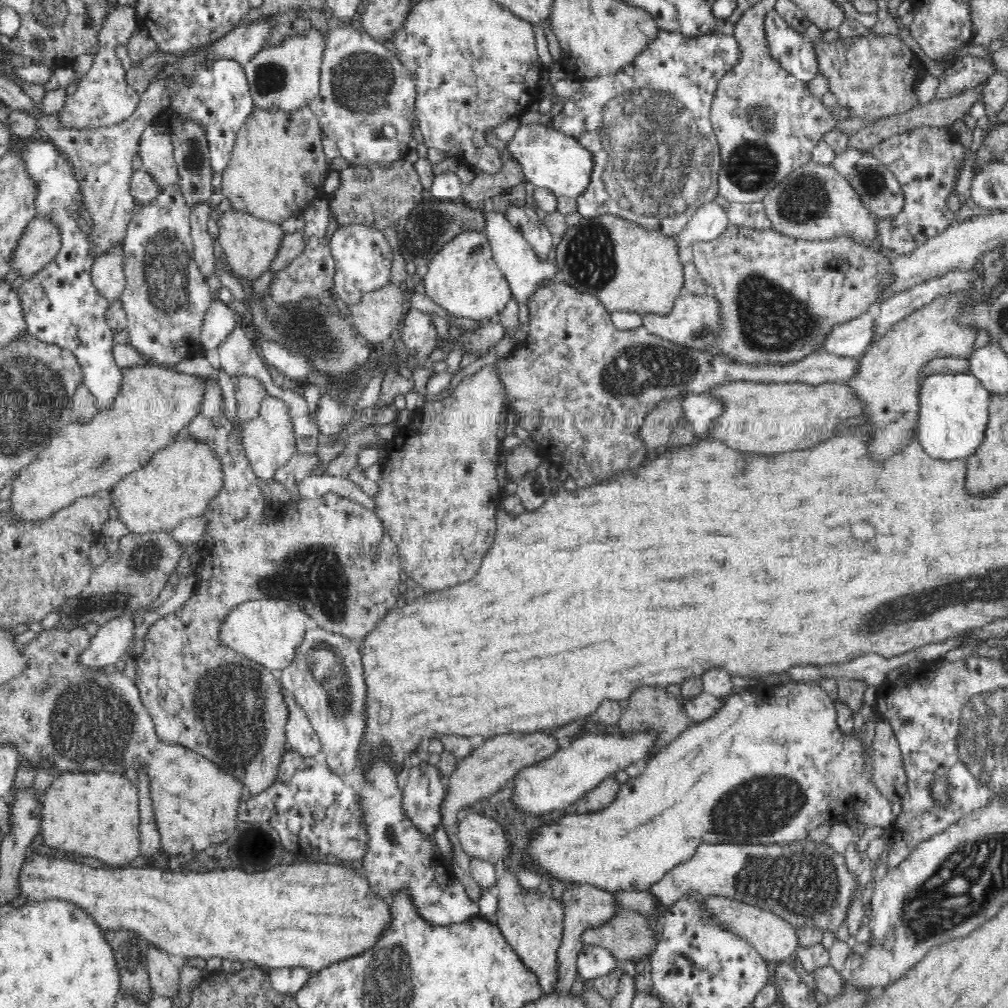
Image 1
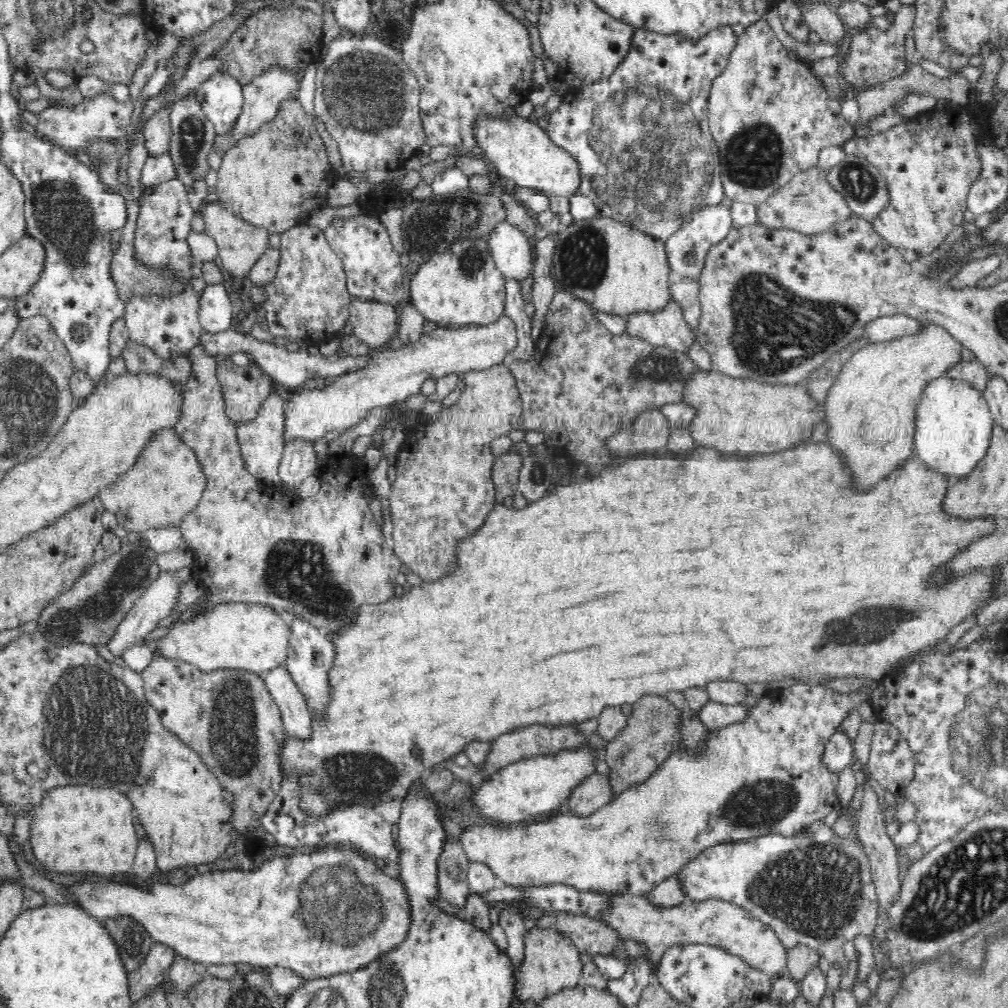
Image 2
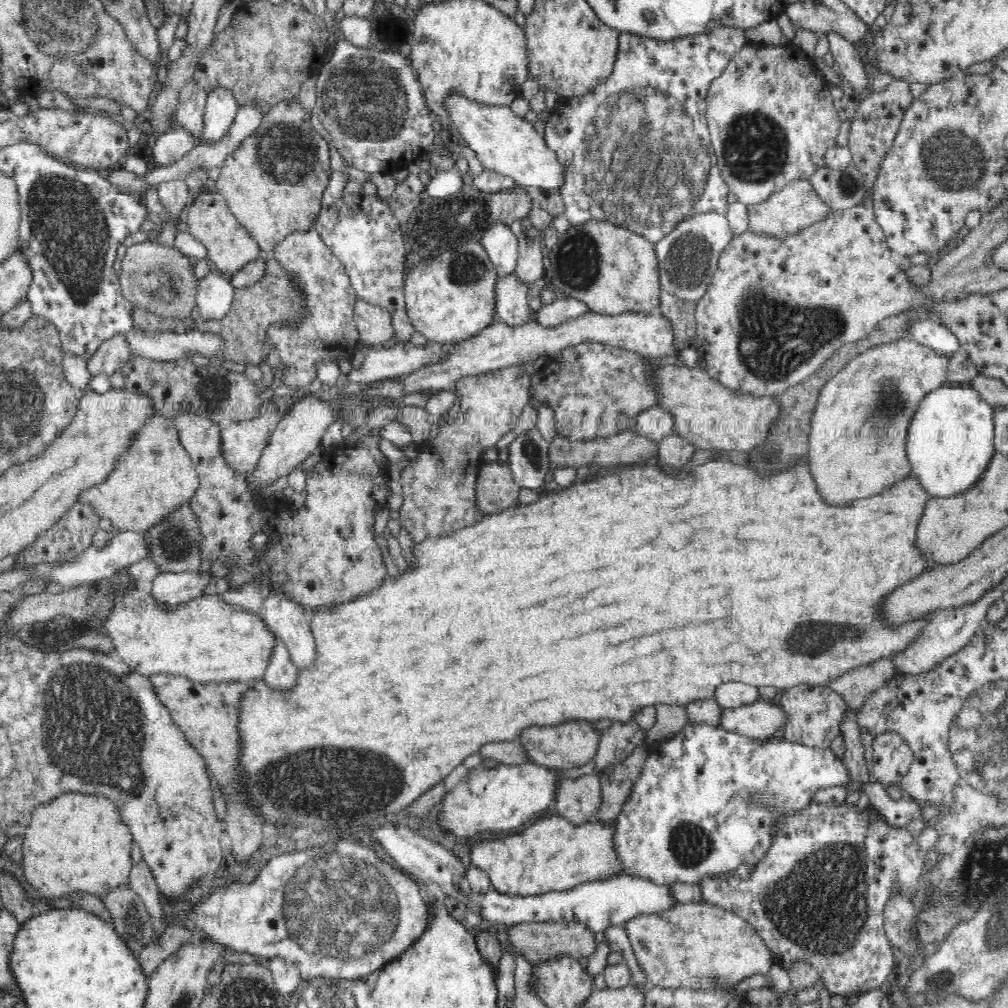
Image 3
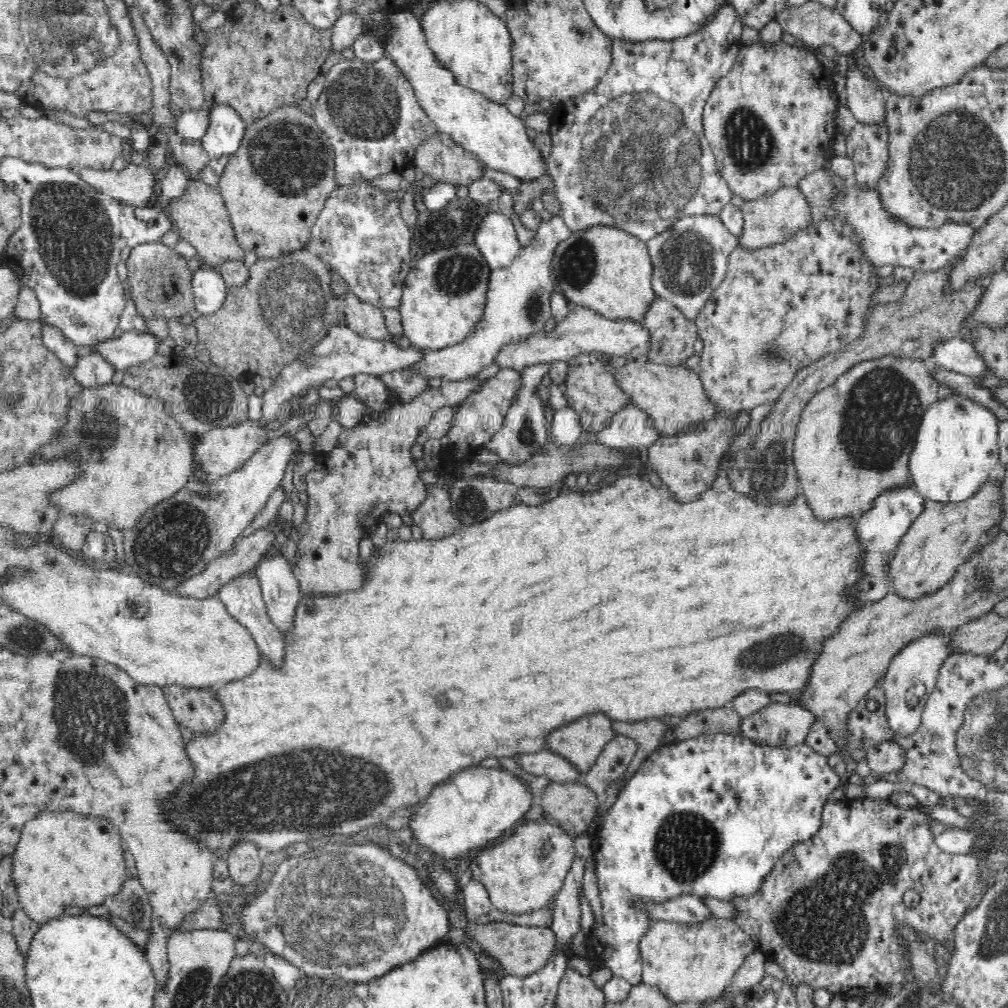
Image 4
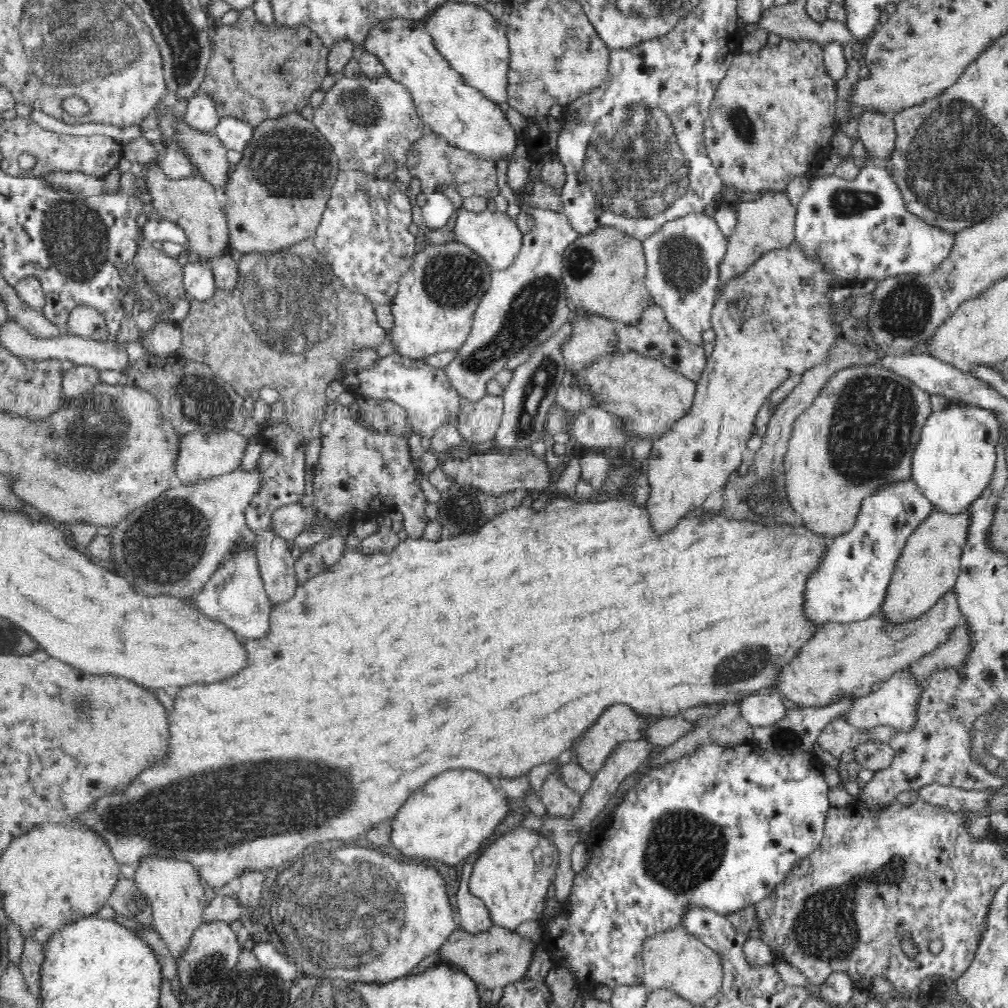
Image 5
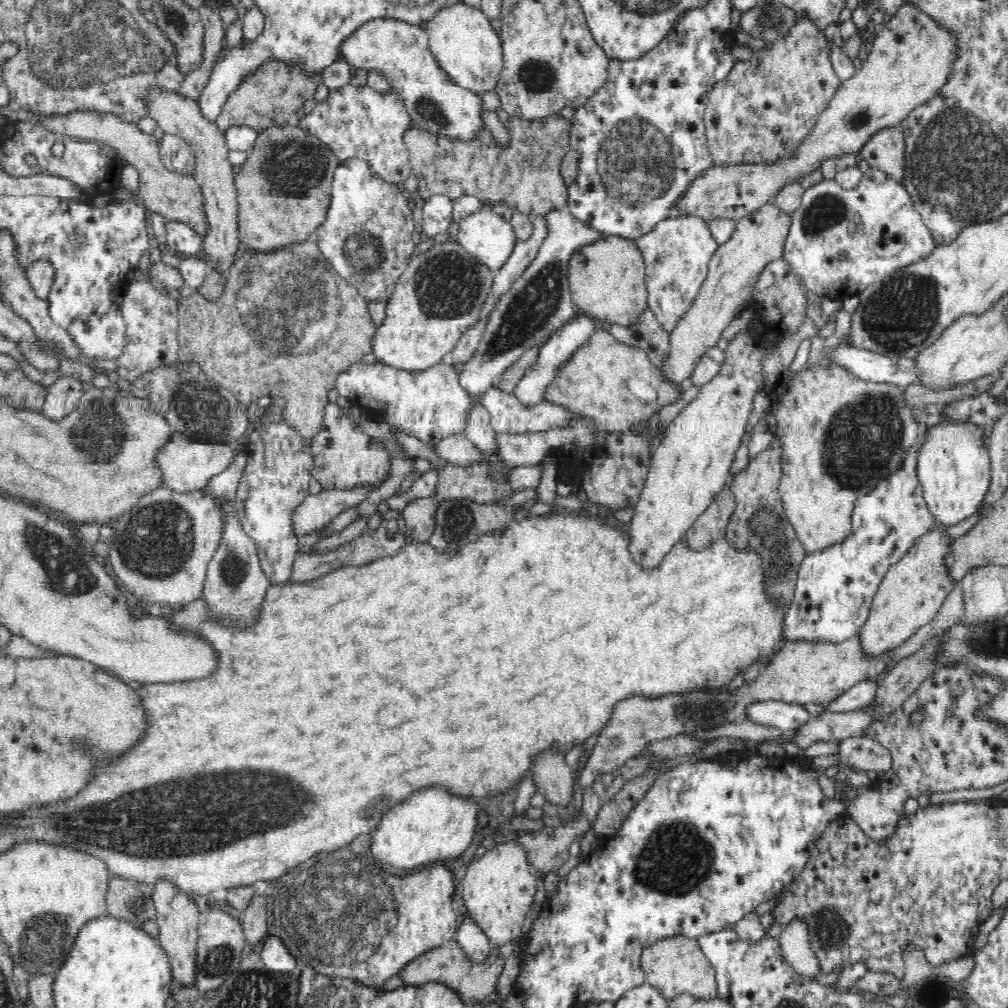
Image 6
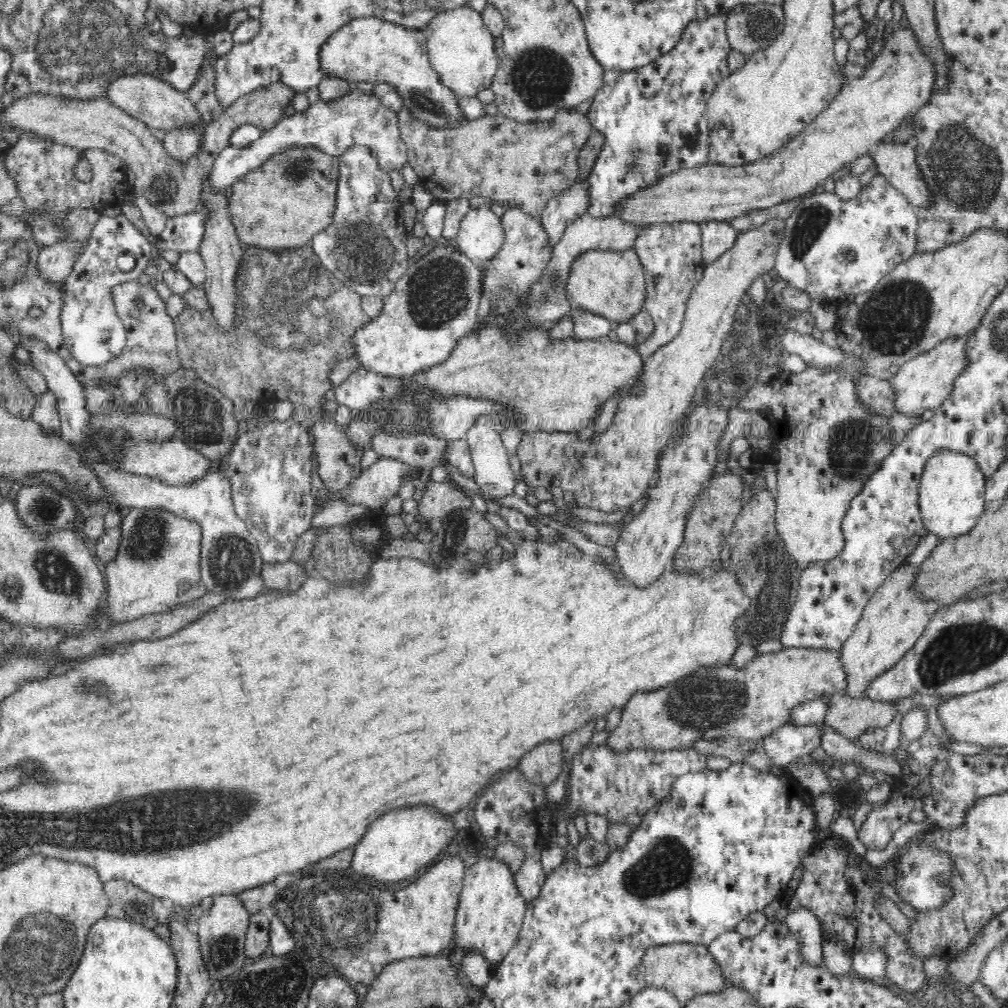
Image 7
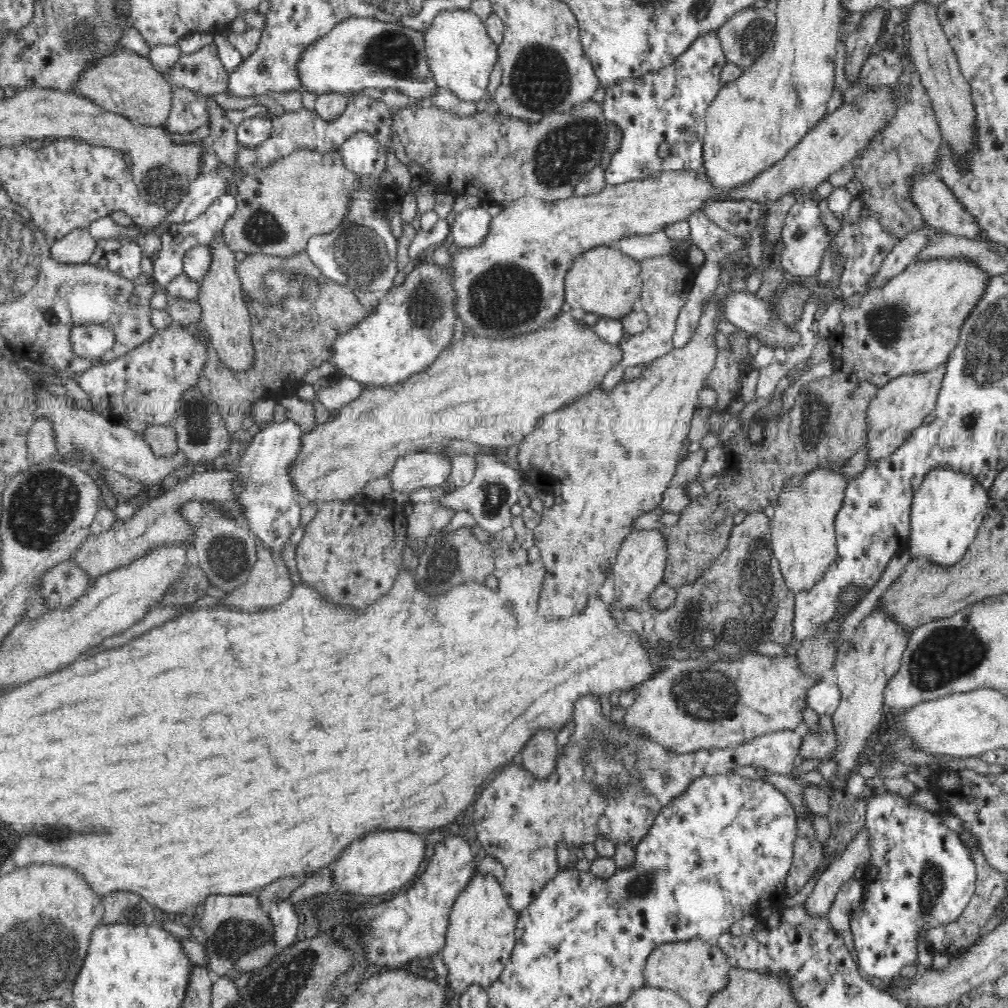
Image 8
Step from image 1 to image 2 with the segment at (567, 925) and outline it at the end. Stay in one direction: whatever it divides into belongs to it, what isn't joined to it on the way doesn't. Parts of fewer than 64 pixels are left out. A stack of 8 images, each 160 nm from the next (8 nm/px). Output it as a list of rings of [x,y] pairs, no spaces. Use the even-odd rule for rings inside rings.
[[[630,894],[611,895],[597,914],[600,923],[616,930],[625,940],[644,941],[646,955],[658,966],[660,956],[672,944],[714,944],[744,958],[751,966],[766,974],[783,974],[789,962],[789,952],[768,923],[755,918],[750,911],[720,899],[683,900],[674,908],[656,908],[645,897]]]

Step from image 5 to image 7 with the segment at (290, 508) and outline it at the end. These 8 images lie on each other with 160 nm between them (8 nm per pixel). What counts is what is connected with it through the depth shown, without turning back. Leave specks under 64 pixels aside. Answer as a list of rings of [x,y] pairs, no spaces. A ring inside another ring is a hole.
[[[382,456],[368,470],[364,470],[361,476],[358,476],[347,489],[338,493],[345,496],[348,499],[348,503],[362,504],[367,510],[382,509],[384,507],[384,501],[398,494],[405,481],[411,482],[411,484],[419,487],[425,482],[425,479],[422,478],[422,470],[410,467],[410,465],[406,465],[406,463],[400,460]]]

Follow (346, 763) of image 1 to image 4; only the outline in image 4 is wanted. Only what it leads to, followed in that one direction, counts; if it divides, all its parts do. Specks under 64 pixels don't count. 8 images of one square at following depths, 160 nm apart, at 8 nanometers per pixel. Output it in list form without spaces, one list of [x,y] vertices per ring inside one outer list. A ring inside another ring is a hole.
[[[279,552],[266,555],[257,564],[255,571],[267,617],[283,636],[290,636],[294,630],[297,606],[303,597],[294,570]]]

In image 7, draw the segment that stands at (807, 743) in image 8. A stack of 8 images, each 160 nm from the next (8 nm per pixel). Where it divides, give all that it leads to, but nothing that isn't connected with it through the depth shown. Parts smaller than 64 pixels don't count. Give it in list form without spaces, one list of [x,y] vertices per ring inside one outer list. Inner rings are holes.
[[[837,691],[830,696],[824,724],[852,741],[868,728],[888,726],[897,714],[897,707],[897,701],[873,701],[866,697],[852,699]]]

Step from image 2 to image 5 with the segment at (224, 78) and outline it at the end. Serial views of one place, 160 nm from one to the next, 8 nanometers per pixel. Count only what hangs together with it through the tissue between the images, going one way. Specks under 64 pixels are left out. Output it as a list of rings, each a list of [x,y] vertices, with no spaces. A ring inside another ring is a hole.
[[[224,115],[219,117],[218,124],[212,133],[225,146],[227,151],[243,152],[245,144],[250,140],[253,127],[242,119]]]

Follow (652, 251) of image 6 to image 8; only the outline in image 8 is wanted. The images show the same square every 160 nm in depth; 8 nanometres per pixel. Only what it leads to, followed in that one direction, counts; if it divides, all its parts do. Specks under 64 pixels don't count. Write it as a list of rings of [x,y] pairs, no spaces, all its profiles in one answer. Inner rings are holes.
[[[688,220],[672,222],[665,225],[661,230],[666,237],[674,240],[676,248],[663,255],[654,255],[650,258],[642,259],[639,262],[641,268],[641,277],[643,278],[643,289],[641,298],[638,300],[638,306],[646,311],[648,317],[648,326],[644,332],[636,336],[627,336],[622,342],[620,362],[617,362],[602,379],[600,387],[606,390],[613,389],[618,382],[623,380],[624,370],[628,366],[636,364],[651,363],[654,359],[668,354],[673,349],[673,336],[677,326],[678,315],[682,306],[685,306],[686,298],[690,294],[690,288],[694,284],[698,271],[686,262],[684,257],[690,252],[689,243],[691,242],[691,232]]]

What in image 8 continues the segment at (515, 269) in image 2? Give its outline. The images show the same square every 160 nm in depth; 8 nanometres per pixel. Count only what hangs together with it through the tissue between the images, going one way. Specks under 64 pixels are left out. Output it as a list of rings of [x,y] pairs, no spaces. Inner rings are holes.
[[[482,207],[468,208],[458,212],[451,229],[457,248],[471,248],[480,245],[486,239],[491,218]]]

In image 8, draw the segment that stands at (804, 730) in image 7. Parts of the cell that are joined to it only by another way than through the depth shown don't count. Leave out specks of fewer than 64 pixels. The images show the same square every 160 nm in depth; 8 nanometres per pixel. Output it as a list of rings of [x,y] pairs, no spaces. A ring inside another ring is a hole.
[[[592,697],[578,702],[578,712],[574,712],[574,727],[570,727],[568,742],[557,752],[555,772],[546,778],[536,778],[522,764],[508,764],[500,768],[476,800],[474,824],[476,838],[480,840],[487,854],[502,863],[504,878],[500,881],[506,901],[516,911],[517,919],[540,894],[550,879],[560,870],[558,844],[562,843],[570,854],[584,845],[594,845],[600,837],[606,837],[615,845],[622,843],[636,850],[638,843],[647,835],[655,816],[669,805],[671,800],[681,795],[686,786],[695,778],[710,775],[732,774],[738,766],[752,766],[776,775],[788,775],[798,756],[802,744],[802,730],[774,731],[754,737],[738,746],[700,749],[693,753],[678,754],[657,744],[649,736],[635,732],[626,726],[626,721],[612,722],[604,716],[601,703]]]

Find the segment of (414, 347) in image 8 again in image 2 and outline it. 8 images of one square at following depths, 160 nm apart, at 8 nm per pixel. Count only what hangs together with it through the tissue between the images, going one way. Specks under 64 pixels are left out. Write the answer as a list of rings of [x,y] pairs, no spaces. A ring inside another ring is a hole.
[[[487,237],[458,240],[434,254],[415,271],[410,281],[411,302],[436,326],[458,328],[471,324],[490,324],[505,309],[505,276],[493,261]]]

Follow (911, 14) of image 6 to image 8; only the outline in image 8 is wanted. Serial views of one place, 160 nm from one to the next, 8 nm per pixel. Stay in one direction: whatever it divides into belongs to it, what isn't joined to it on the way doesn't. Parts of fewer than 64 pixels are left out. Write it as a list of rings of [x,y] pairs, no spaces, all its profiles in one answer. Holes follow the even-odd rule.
[[[878,88],[878,92],[866,92],[856,98],[852,106],[842,106],[834,114],[816,123],[774,166],[768,167],[745,185],[738,186],[738,190],[730,192],[730,198],[744,200],[749,198],[754,202],[767,202],[776,200],[784,194],[796,193],[812,195],[817,186],[828,181],[828,176],[836,170],[840,170],[840,162],[850,162],[860,156],[866,144],[872,140],[874,134],[882,129],[882,126],[892,118],[894,104],[890,88]],[[702,167],[698,171],[662,171],[654,177],[607,185],[600,192],[588,196],[574,195],[552,202],[540,198],[516,198],[491,218],[486,239],[480,245],[458,249],[450,255],[459,335],[467,333],[474,337],[503,339],[542,328],[567,308],[565,274],[583,252],[598,246],[614,246],[623,238],[660,232],[665,225],[687,220],[696,210],[702,211],[704,202],[718,196],[724,198],[724,194],[718,194],[710,185],[706,169]]]

